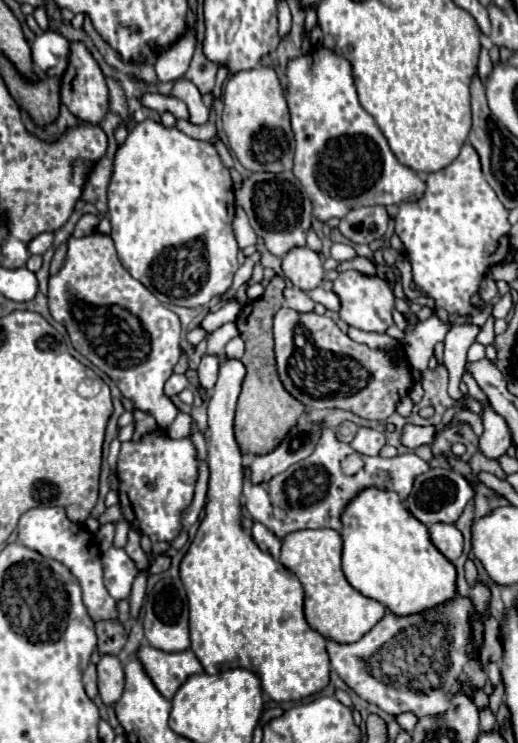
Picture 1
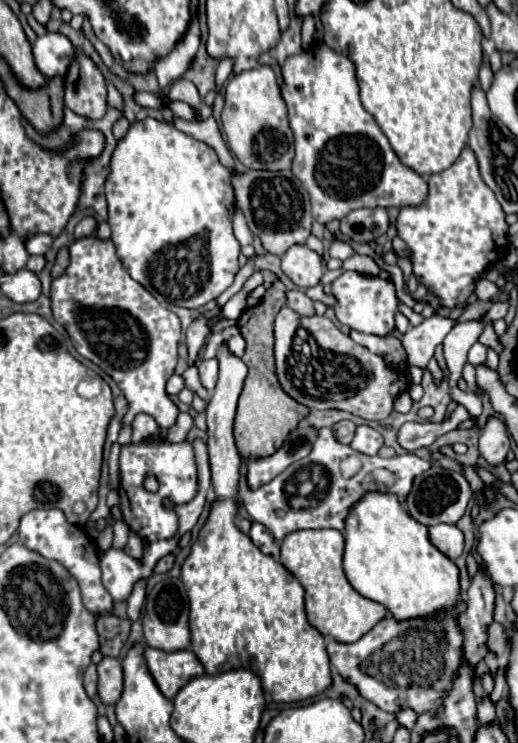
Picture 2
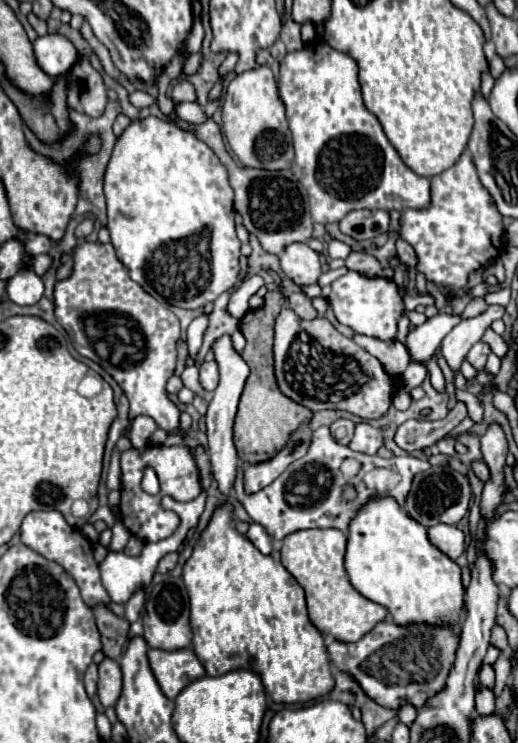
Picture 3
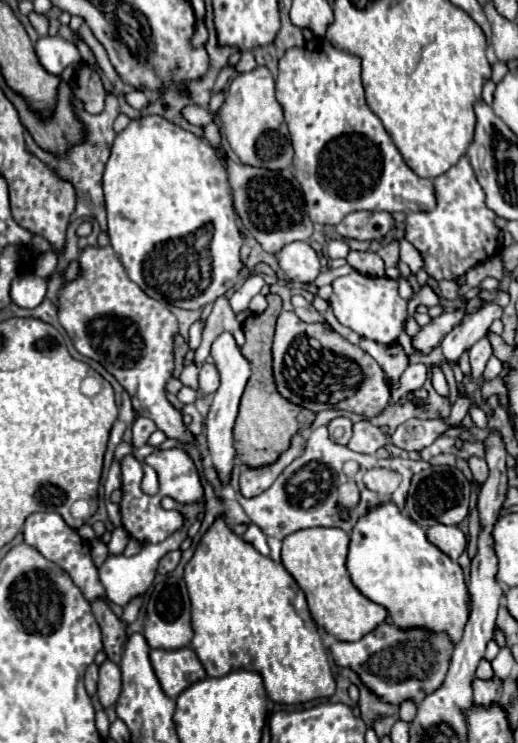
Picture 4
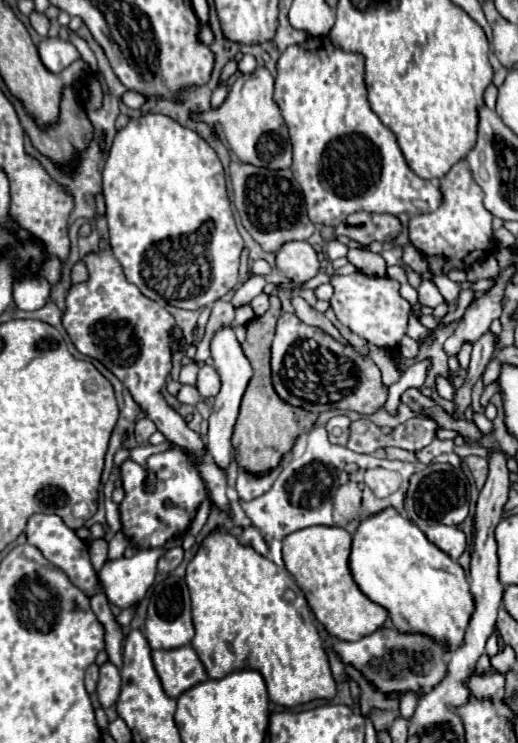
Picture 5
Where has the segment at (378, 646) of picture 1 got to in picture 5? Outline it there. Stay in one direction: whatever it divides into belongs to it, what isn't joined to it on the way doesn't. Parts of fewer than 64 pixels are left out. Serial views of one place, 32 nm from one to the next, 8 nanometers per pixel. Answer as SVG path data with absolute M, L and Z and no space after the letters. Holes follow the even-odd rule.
M380 628L358 642L336 640L332 648L340 654L344 664L354 664L370 682L378 686L378 690L394 692L396 696L408 690L420 696L422 690L432 690L446 674L446 664L442 662L444 648L422 634L400 634L398 630Z

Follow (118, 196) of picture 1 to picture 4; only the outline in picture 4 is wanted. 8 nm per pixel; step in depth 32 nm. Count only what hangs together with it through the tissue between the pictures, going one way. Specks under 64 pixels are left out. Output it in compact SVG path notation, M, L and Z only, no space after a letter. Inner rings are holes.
M142 116L138 120L130 120L130 124L116 136L114 144L112 144L112 152L110 158L106 162L106 170L104 170L104 202L106 202L106 212L108 212L108 236L110 236L110 244L118 256L118 260L122 262L128 278L132 282L136 282L142 292L146 296L152 296L154 300L158 300L164 306L176 306L176 308L186 308L186 310L198 310L206 304L212 304L216 298L224 296L228 290L232 290L238 284L240 278L240 248L244 244L238 228L236 228L236 216L234 216L234 208L232 208L232 196L228 190L228 176L226 170L220 162L220 158L216 156L214 148L204 140L198 138L196 134L192 134L190 130L180 128L178 124L162 118L162 116Z

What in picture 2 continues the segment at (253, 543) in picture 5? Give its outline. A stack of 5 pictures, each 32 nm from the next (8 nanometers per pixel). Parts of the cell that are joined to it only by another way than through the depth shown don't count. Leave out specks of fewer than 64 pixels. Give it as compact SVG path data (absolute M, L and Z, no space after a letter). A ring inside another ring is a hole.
M252 522L252 528L250 528L248 536L250 536L250 540L252 540L264 554L272 554L274 550L278 550L278 546L276 546L274 538L270 536L270 532L268 532L262 524L258 524L258 522Z

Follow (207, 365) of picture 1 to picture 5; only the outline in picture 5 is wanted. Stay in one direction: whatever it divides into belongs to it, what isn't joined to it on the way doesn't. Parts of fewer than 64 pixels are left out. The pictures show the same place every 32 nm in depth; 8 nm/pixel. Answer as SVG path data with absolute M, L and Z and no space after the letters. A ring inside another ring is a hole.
M202 366L198 372L196 388L202 398L214 398L216 392L220 392L220 378L212 366Z

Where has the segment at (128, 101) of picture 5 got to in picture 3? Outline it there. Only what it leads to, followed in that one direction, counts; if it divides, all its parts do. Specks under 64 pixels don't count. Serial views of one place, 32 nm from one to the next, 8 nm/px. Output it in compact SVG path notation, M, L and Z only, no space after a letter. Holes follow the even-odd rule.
M134 90L130 92L130 102L136 106L136 108L144 108L144 106L152 106L154 104L154 98L146 92L140 92L140 90Z

